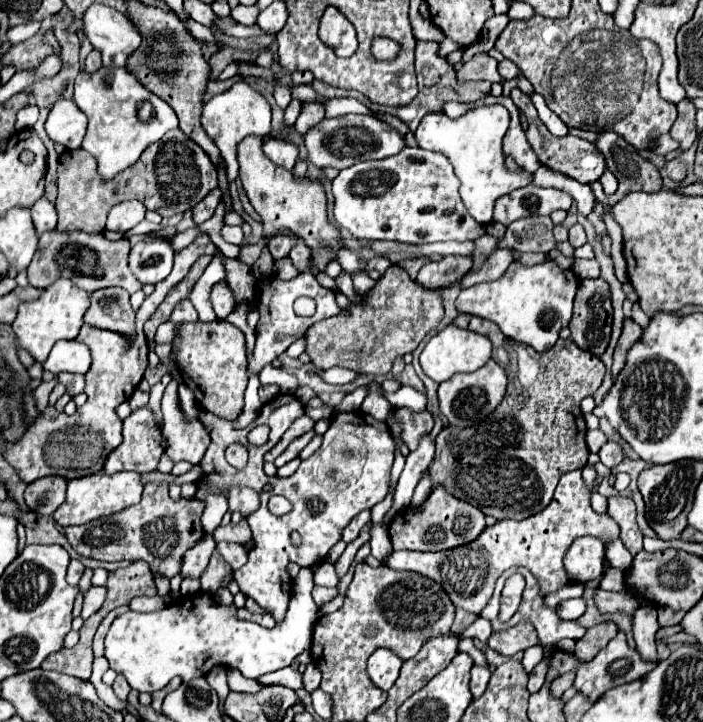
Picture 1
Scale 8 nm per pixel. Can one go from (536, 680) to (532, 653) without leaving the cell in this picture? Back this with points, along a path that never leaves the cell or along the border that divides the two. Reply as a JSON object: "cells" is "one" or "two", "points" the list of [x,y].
{"cells":"two","points":[[529,673],[531,673],[533,669],[542,661],[543,647]]}

